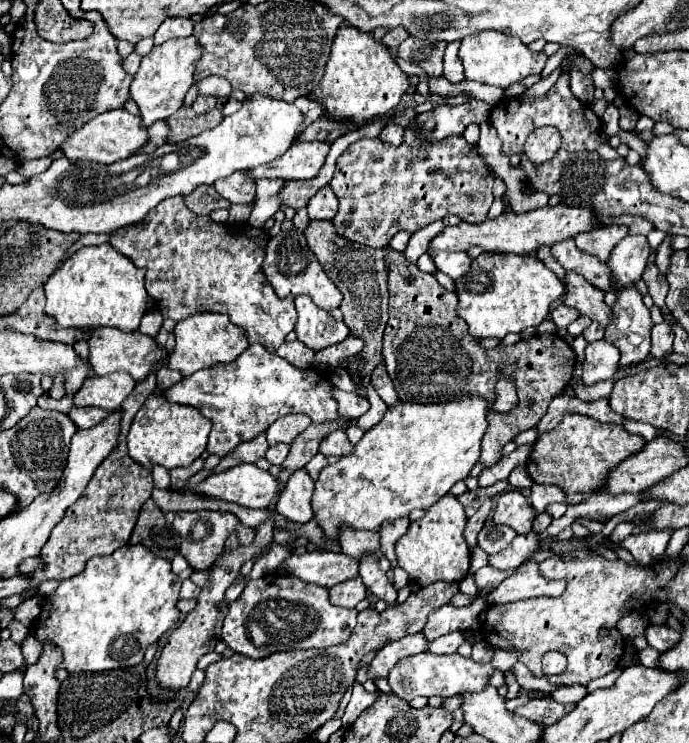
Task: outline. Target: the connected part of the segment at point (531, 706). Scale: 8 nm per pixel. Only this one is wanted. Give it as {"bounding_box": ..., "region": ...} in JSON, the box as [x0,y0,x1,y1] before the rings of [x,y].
{"bounding_box":[513,699,575,727],"region":[[[531,699],[525,705],[517,707],[513,713],[521,715],[525,719],[531,719],[543,727],[549,727],[557,721],[561,721],[575,705],[565,705],[565,703],[557,703],[555,699]]]}

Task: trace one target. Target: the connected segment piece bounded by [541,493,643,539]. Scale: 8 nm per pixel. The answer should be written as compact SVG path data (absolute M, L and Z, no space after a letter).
M623 493L623 495L591 495L587 501L579 503L579 505L569 505L569 509L565 511L563 517L553 519L551 527L547 531L541 533L541 539L545 537L555 537L559 531L563 531L565 527L569 527L573 523L575 517L585 517L591 521L601 521L601 519L609 519L629 507L635 507L637 501L643 499L643 493Z

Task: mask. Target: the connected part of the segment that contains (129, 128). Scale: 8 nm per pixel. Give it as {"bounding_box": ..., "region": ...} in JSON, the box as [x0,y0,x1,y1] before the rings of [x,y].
{"bounding_box":[61,109,149,165],"region":[[[115,109],[115,111],[107,111],[103,115],[97,115],[83,129],[75,131],[61,145],[61,151],[65,151],[67,159],[71,159],[71,161],[87,159],[87,161],[111,165],[111,163],[131,157],[133,153],[139,153],[143,149],[143,145],[147,145],[147,141],[149,141],[149,133],[143,127],[141,117],[135,117],[135,115],[127,113],[125,109]]]}

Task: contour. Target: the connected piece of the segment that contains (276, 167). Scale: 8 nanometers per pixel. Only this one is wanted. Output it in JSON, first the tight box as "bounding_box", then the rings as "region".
{"bounding_box":[249,143,331,179],"region":[[[295,143],[289,151],[285,151],[279,159],[255,167],[249,171],[249,177],[261,179],[261,177],[279,177],[279,179],[311,179],[319,173],[319,169],[325,163],[327,151],[331,149],[329,143]]]}

